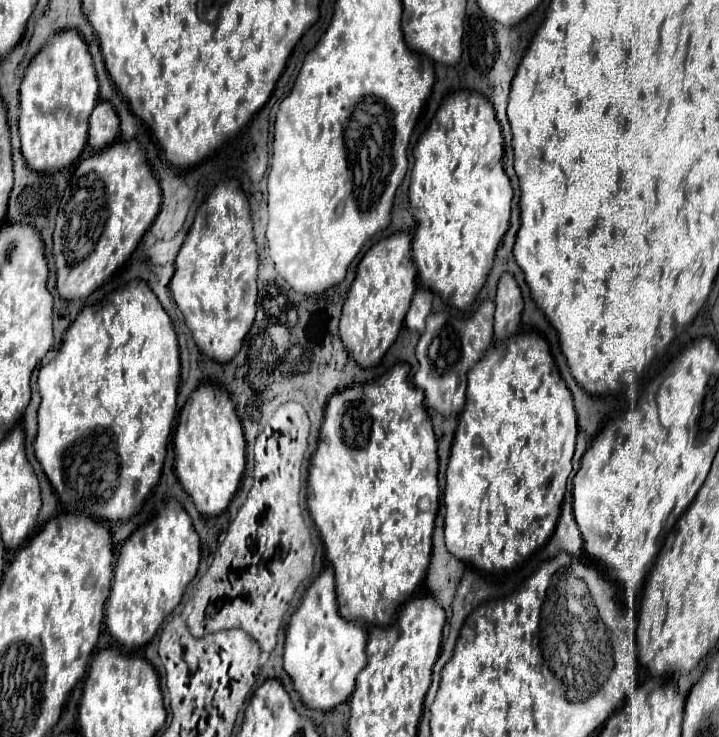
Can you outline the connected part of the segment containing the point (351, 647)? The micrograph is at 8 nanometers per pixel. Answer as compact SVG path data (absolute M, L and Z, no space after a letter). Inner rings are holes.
M327 566L293 612L285 638L285 672L291 676L301 702L307 708L331 710L349 700L355 688L355 678L365 668L365 644L367 632L363 624L349 622L337 612L333 568Z

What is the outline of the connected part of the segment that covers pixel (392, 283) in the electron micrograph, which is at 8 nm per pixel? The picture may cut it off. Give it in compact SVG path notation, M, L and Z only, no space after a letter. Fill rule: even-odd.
M397 232L377 242L359 262L339 320L339 336L359 368L377 366L395 342L411 298L417 290L417 268L411 260L411 236Z

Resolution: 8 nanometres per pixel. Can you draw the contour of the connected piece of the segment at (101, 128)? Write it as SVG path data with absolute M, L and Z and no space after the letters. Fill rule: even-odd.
M99 102L89 118L89 146L103 150L119 136L119 116L109 102Z

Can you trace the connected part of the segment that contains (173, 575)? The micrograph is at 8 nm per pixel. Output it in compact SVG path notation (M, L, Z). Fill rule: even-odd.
M175 500L167 502L167 506L159 512L159 516L155 520L137 528L131 534L131 538L123 544L123 548L119 552L115 576L113 576L113 584L111 584L111 596L105 606L105 626L117 644L121 644L125 648L143 648L157 634L163 620L179 606L187 584L193 580L193 576L197 572L199 558L201 558L199 536L193 530L189 514Z

